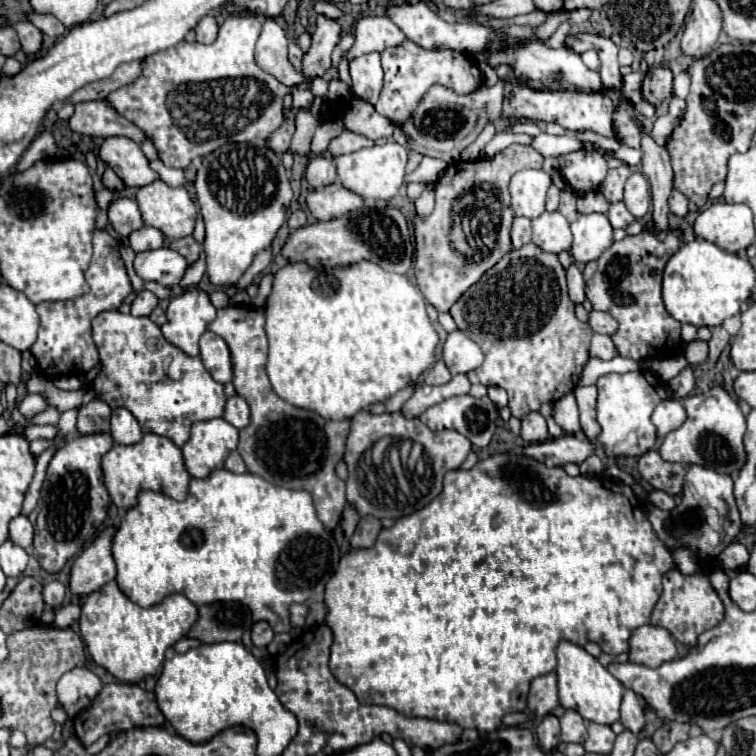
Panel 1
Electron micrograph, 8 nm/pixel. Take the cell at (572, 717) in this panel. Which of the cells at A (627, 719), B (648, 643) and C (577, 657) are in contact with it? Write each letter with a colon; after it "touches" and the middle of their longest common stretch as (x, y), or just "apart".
A: apart
B: apart
C: touches (578, 713)

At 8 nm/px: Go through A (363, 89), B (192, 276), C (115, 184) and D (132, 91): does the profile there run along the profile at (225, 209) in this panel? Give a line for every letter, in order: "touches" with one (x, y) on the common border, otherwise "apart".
A: apart
B: touches (204, 262)
C: apart
D: touches (229, 142)

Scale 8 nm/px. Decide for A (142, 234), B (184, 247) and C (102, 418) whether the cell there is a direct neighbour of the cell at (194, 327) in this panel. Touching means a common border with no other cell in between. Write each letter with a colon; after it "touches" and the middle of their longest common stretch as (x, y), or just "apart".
A: apart
B: apart
C: apart

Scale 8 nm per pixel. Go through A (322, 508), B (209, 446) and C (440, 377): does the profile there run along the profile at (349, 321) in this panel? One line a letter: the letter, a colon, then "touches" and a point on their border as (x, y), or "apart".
A: touches (277, 393)
B: apart
C: touches (428, 368)

